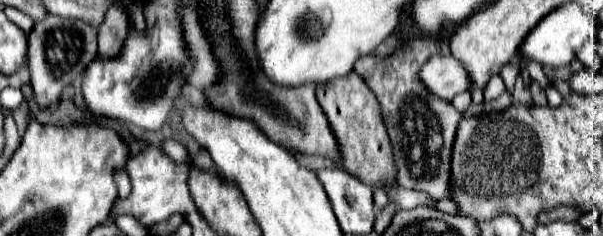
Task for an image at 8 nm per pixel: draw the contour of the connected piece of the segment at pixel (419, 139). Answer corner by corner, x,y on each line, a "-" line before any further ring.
437,37
411,39
407,45
395,49
395,53
385,59
375,55
359,57
355,63
355,73
361,75
361,79
371,87
379,101
383,121
393,145
397,183
405,189
423,191
431,199
449,199
451,147
461,113
453,109
449,101
435,97
427,87
423,87
423,81
419,81
419,69
439,51
441,41

